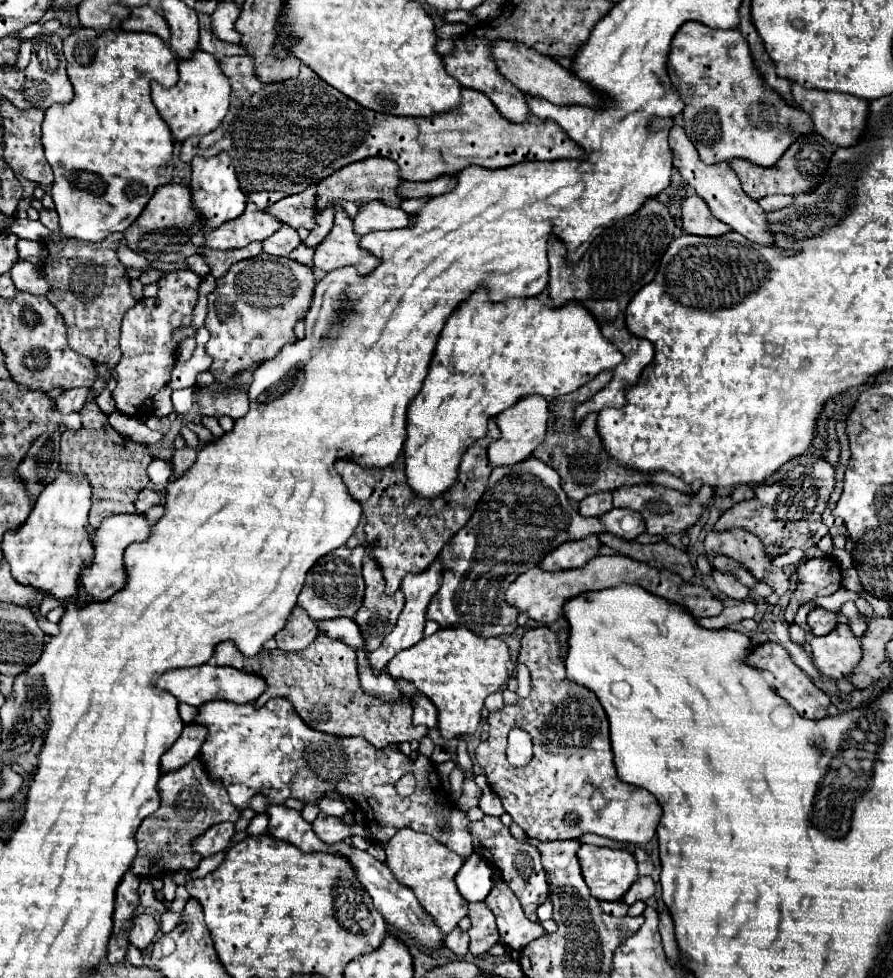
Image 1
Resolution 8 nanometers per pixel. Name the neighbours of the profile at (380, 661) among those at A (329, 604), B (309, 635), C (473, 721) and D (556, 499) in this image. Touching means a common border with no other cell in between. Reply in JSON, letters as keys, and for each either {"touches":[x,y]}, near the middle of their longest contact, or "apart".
{"A":"apart","B":"apart","C":{"touches":[401,650]},"D":{"touches":[437,589]}}

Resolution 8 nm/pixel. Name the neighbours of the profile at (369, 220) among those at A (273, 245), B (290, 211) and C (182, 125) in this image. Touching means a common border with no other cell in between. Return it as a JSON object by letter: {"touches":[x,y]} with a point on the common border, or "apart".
{"A":"apart","B":"apart","C":"apart"}

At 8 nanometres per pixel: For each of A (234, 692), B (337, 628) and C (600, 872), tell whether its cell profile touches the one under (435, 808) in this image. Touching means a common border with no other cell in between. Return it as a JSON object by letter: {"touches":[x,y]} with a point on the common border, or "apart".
{"A":{"touches":[227,700]},"B":"apart","C":"apart"}

